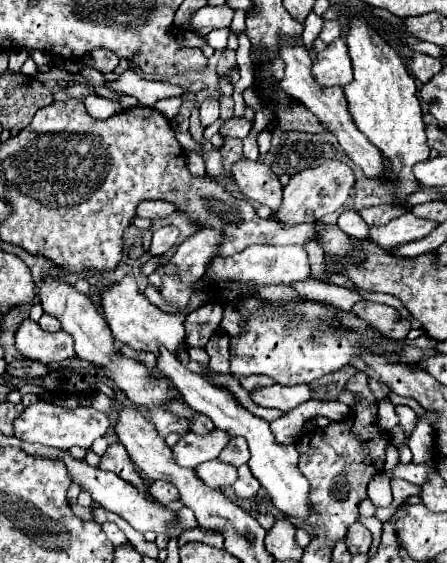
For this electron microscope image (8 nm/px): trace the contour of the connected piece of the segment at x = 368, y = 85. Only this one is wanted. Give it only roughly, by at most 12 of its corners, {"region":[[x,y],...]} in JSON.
{"region":[[350,17],[356,127],[400,185],[418,189],[426,125],[404,57]]}

